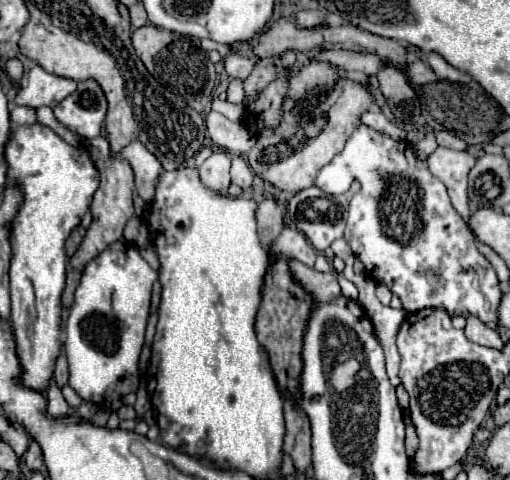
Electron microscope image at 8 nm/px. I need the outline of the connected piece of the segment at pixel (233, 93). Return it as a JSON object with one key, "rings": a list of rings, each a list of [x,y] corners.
{"rings":[[[234,79],[230,82],[227,89],[227,101],[232,103],[243,102],[244,99],[244,86],[243,81],[239,79]]]}

